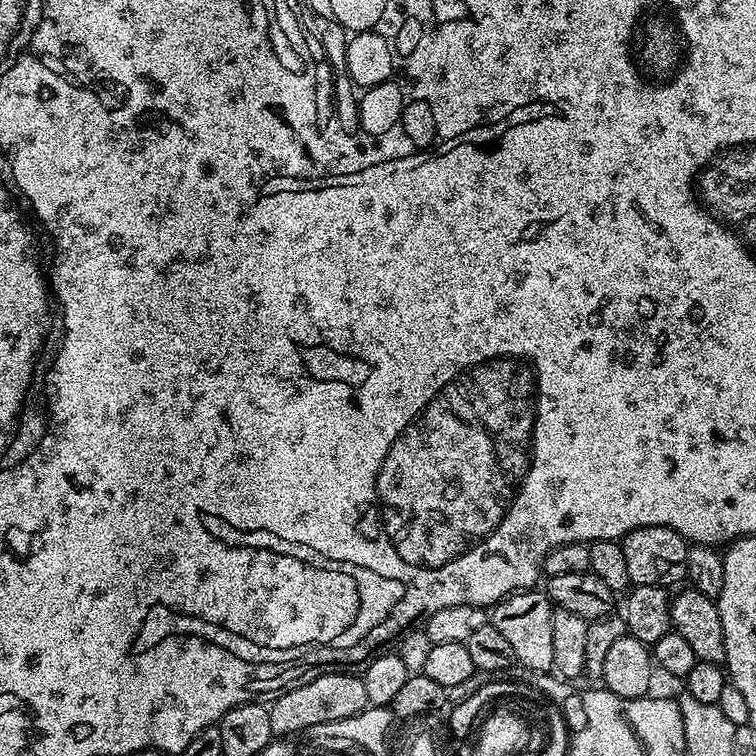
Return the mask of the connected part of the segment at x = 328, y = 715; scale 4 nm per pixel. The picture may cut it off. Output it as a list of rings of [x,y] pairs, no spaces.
[[[330,670],[310,682],[279,693],[273,699],[276,701],[268,708],[273,733],[280,738],[291,738],[310,726],[338,722],[364,711],[369,707],[366,686],[359,675],[351,676],[352,674],[348,670]]]

